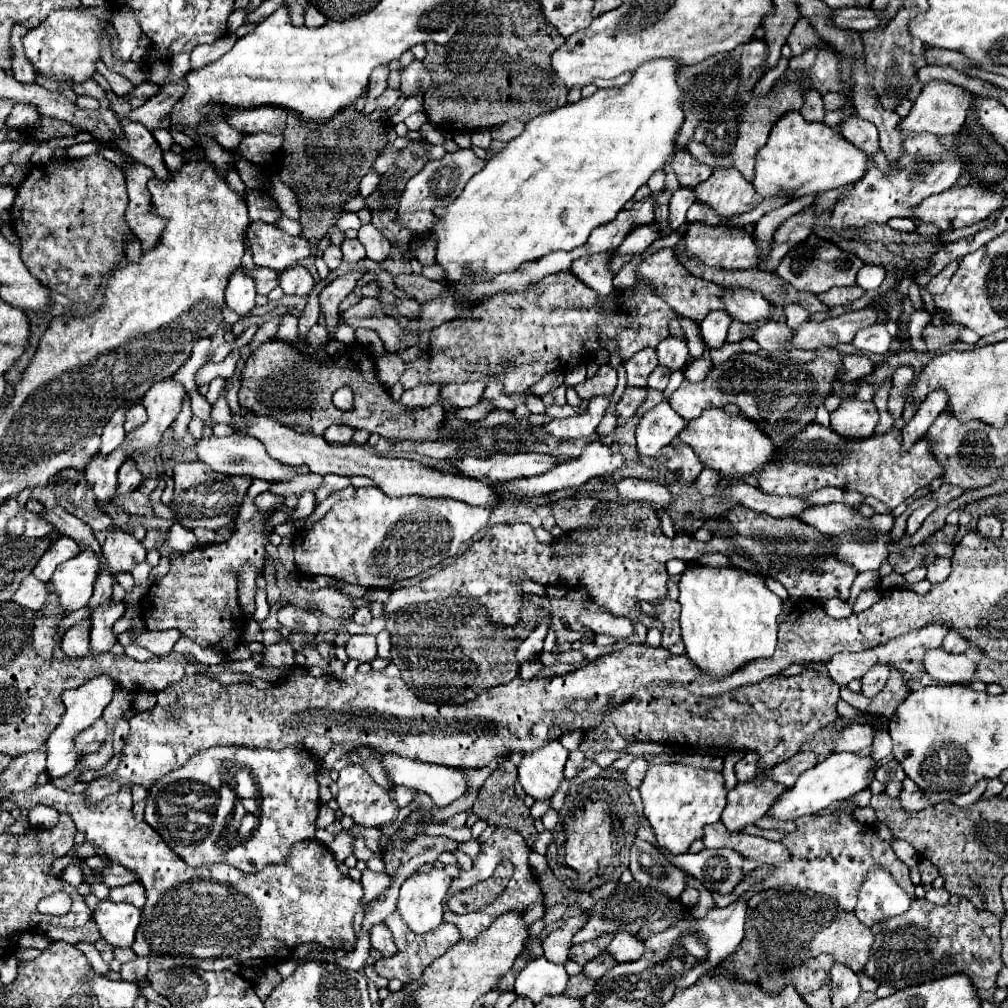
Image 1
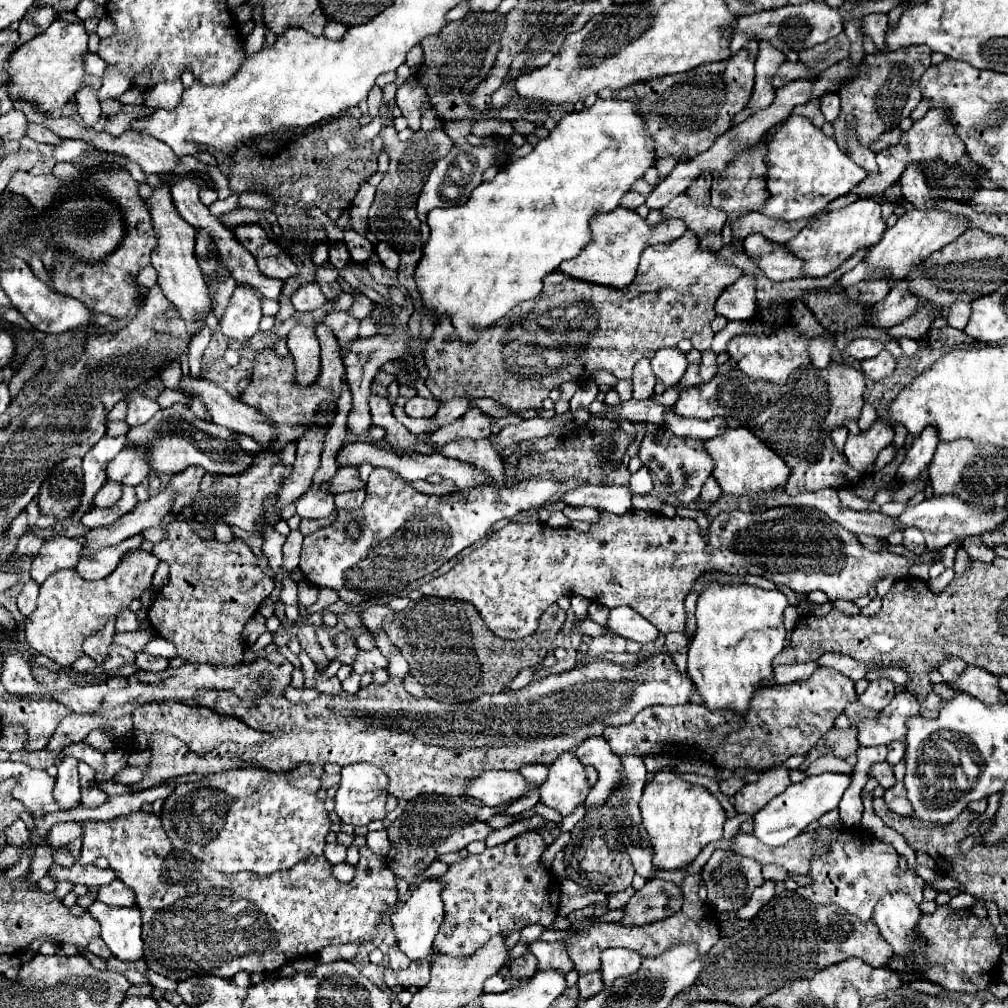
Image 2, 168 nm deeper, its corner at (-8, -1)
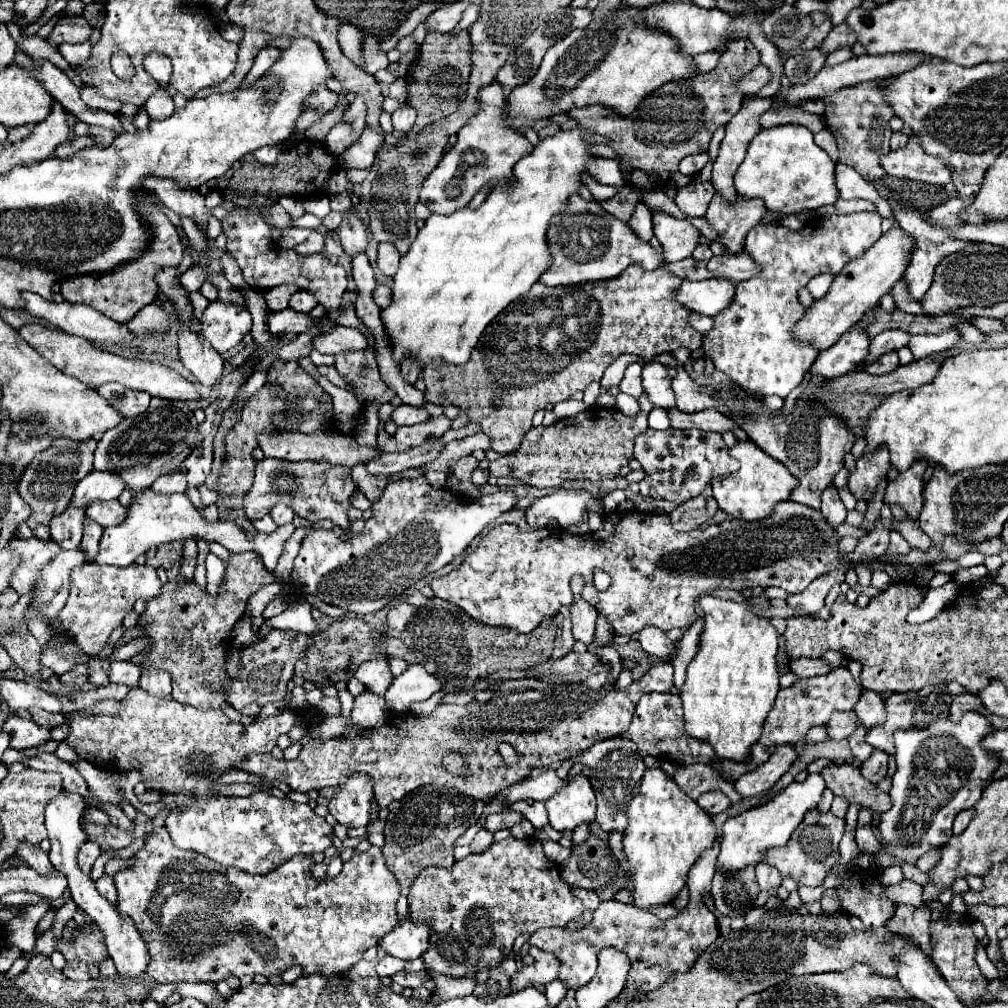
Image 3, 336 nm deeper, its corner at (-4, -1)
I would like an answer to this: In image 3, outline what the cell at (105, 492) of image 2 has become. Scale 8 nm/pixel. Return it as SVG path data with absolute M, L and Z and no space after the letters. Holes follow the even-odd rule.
M118 499L104 501L104 503L92 503L92 507L86 509L86 519L92 519L100 523L102 527L120 525L124 521L124 515L126 515L126 507Z

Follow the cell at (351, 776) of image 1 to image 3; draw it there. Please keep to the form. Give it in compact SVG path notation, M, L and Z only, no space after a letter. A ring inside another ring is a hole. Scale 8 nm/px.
M366 773L350 775L342 783L340 791L330 799L328 811L336 817L338 823L346 827L366 827L370 823L374 801L374 781Z

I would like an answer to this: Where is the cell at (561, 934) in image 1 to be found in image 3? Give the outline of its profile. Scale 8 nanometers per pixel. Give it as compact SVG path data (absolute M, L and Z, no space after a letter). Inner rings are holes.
M530 947L530 955L532 955L534 963L532 965L520 965L516 969L516 973L512 975L512 991L546 985L546 983L558 979L560 961L552 953Z

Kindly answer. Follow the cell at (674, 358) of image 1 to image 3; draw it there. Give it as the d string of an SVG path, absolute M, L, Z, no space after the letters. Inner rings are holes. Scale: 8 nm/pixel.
M652 361L646 363L642 369L642 379L644 379L644 391L648 393L650 401L656 407L668 409L674 407L674 391L672 391L672 377L668 375L668 367Z

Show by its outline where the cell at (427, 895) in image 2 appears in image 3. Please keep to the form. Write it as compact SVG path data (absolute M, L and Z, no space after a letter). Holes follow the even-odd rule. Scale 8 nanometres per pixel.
M406 915L382 941L380 947L398 959L410 961L422 957L422 953L428 949L430 929L428 923L416 923L410 915Z

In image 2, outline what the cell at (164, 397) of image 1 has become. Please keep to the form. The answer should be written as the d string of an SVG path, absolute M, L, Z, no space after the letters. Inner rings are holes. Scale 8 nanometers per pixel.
M124 447L106 467L108 481L120 485L140 485L152 467L148 467L148 459L144 459L144 451L136 451L136 447Z

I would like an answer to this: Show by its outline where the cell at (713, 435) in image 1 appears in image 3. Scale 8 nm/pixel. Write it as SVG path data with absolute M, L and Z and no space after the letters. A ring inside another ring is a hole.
M736 441L730 447L730 455L740 461L740 469L730 477L712 479L712 489L718 507L736 519L756 521L768 517L774 509L774 503L788 501L790 491L798 485L798 479L780 461L768 457L752 441Z

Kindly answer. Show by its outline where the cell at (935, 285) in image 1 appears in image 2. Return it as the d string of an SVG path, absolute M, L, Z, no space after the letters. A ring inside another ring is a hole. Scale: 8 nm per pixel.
M924 303L922 309L918 309L916 315L908 317L906 321L902 321L900 325L894 325L892 329L888 329L888 337L890 339L902 339L902 337L908 337L908 339L914 339L914 341L920 341L928 329L930 329L930 323L934 321L934 317L938 315L938 309L936 305L930 305L930 303Z

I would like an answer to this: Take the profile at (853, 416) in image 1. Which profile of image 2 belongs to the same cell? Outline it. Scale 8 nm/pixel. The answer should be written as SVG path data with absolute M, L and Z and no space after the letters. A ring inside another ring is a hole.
M874 421L874 427L870 427L870 431L858 433L856 437L848 437L844 449L848 465L854 471L868 471L868 467L874 465L878 453L892 443L892 437L892 427L880 421Z

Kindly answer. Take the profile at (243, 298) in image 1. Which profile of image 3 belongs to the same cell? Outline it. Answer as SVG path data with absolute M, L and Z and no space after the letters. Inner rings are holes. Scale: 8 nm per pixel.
M216 299L204 311L200 325L204 339L210 341L220 355L226 355L230 349L242 343L244 335L252 329L252 317L246 305L220 303Z

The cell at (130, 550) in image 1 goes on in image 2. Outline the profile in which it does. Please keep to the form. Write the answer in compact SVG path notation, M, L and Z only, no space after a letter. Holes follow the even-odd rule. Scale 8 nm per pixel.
M134 551L126 555L114 573L99 581L87 581L78 575L76 569L64 569L50 575L44 585L40 585L38 605L26 619L26 639L28 643L60 667L70 667L84 651L82 643L86 637L96 635L104 629L108 619L116 617L134 599L152 585L158 559L146 551Z

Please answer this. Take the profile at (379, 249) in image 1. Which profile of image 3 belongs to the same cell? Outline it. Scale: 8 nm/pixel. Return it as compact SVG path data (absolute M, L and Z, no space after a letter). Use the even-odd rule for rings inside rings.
M380 243L378 245L378 269L384 275L394 277L398 271L398 261L400 261L400 253L392 243Z

